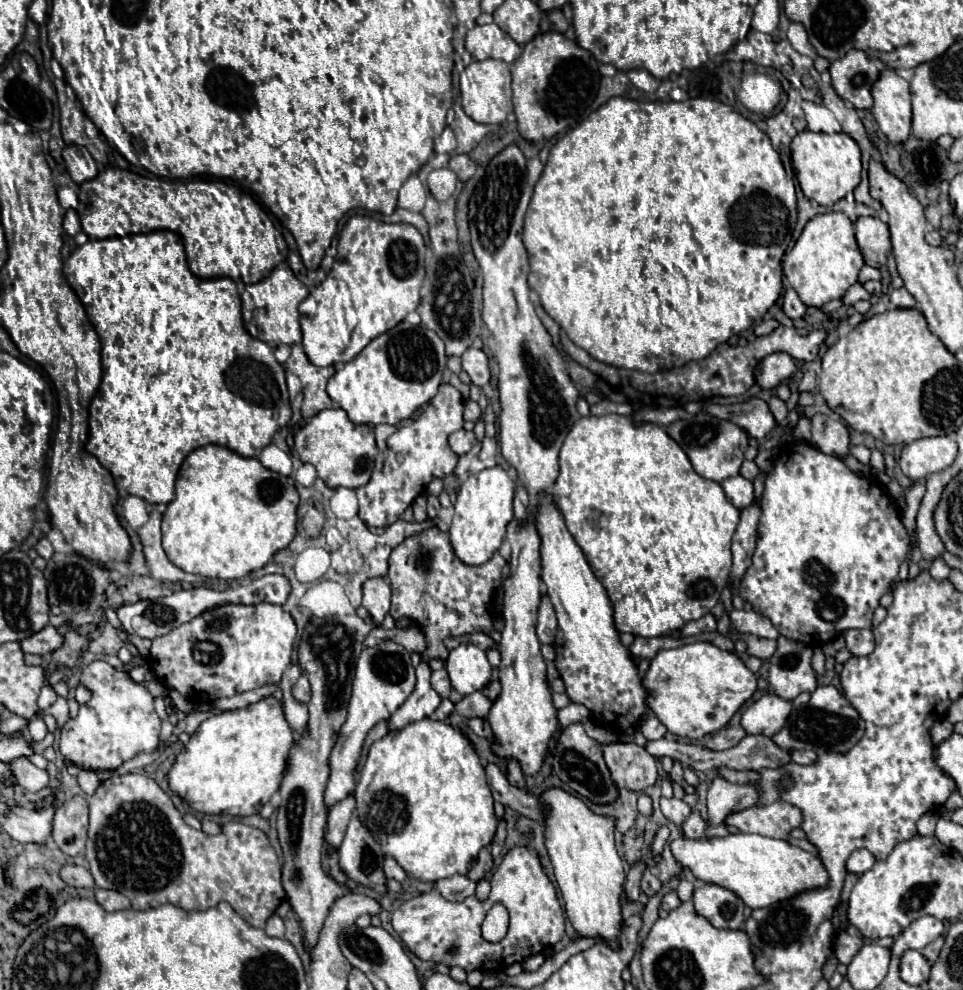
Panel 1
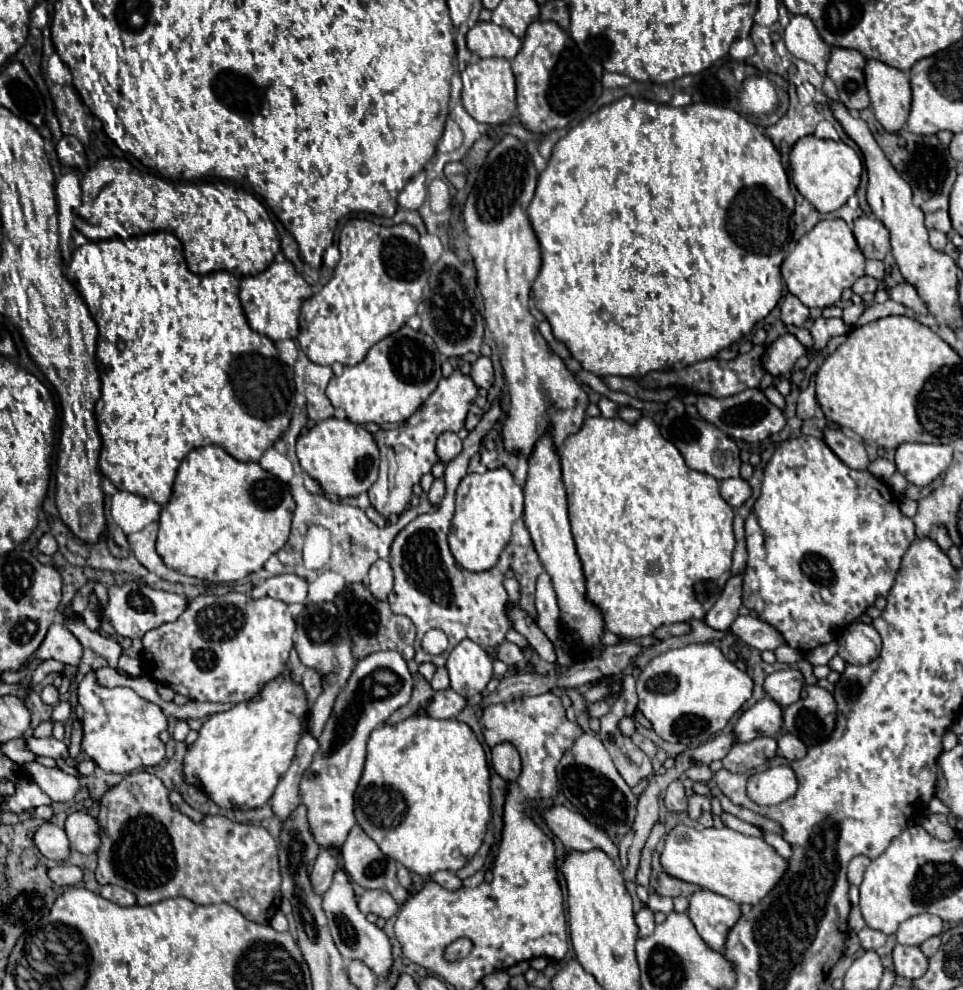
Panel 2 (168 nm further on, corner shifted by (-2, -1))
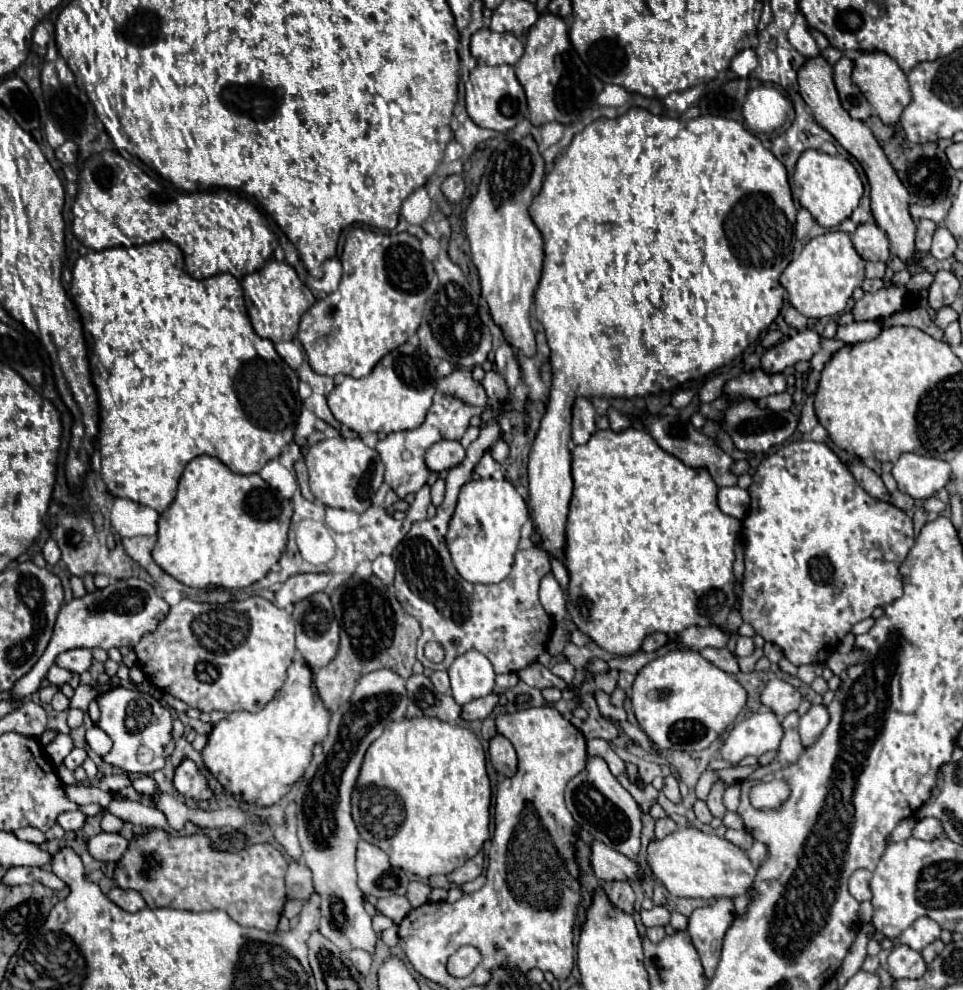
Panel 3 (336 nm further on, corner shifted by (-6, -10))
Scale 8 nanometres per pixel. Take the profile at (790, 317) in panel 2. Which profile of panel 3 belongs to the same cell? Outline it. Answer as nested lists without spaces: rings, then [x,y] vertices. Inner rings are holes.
[[[792,306],[786,310],[784,320],[786,320],[788,326],[792,326],[792,328],[796,328],[796,330],[804,330],[806,324],[808,324],[808,318],[802,316],[802,314],[800,314],[796,308],[792,308]]]

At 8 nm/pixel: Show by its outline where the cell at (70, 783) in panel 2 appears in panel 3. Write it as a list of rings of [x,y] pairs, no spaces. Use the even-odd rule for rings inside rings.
[[[72,784],[72,786],[64,786],[64,790],[66,790],[66,796],[78,806],[98,804],[102,796],[102,792],[90,784]]]

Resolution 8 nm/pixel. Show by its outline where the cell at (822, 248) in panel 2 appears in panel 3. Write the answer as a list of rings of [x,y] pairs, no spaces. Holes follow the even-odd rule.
[[[826,232],[812,238],[800,256],[788,264],[780,276],[780,284],[788,292],[790,304],[808,318],[824,318],[842,314],[852,292],[862,286],[866,272],[866,262],[858,256],[852,240],[844,232]]]

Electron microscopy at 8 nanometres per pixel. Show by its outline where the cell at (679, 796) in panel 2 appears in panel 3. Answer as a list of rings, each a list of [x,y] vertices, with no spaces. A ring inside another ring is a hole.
[[[666,776],[664,778],[664,788],[662,788],[664,796],[668,800],[672,800],[674,804],[680,804],[682,802],[682,796],[680,796],[680,788],[678,788],[678,780],[674,776]]]

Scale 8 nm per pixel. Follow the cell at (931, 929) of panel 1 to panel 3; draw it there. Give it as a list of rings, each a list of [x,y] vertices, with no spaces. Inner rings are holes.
[[[918,918],[910,928],[906,928],[900,934],[900,942],[910,946],[912,950],[922,950],[926,948],[930,942],[940,938],[940,926],[932,920],[932,918]]]

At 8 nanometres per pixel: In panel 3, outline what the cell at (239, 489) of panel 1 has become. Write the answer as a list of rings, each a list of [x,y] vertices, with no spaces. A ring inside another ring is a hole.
[[[198,456],[184,468],[174,502],[160,514],[154,562],[190,588],[246,588],[262,580],[286,550],[292,514],[292,502],[258,474],[236,474],[218,458]]]

